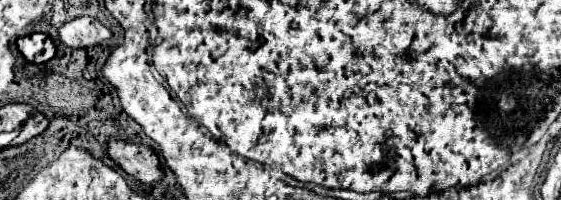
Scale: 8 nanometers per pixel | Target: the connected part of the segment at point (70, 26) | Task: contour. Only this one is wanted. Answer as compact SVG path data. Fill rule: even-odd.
M91 16L73 18L71 22L67 22L59 28L59 38L69 48L97 46L99 42L107 40L109 36L111 36L111 32L99 20L95 20Z

